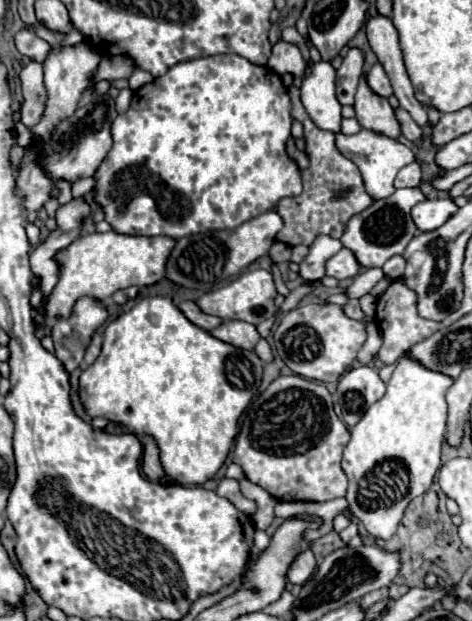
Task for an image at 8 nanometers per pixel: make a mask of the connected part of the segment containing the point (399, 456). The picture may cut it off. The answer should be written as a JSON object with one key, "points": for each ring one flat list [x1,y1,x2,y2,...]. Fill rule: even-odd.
{"points":[[401,356,385,396,351,428,351,440,341,462,349,480,345,498,351,516,375,538,389,540,395,534,407,504,431,488,441,468,441,444,447,432,445,394,451,384,453,380,449,376,429,372,415,360],[389,462,397,468,387,468]]}

